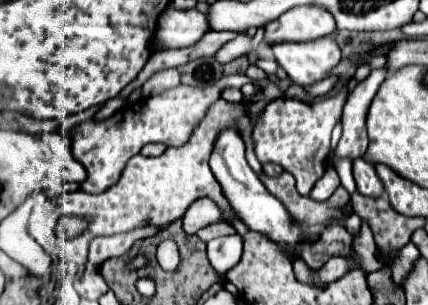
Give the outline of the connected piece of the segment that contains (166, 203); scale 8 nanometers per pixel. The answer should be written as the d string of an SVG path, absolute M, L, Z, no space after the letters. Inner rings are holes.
M218 99L218 103L214 103L214 107L210 107L210 111L206 113L206 119L202 119L202 123L194 129L190 143L186 143L182 147L168 147L160 157L136 155L126 165L122 179L114 187L110 187L110 191L104 191L102 195L86 195L84 191L74 191L74 193L56 197L54 203L50 205L50 211L46 217L46 227L44 227L46 235L50 239L50 245L54 245L54 249L58 247L60 257L66 265L70 265L70 263L84 265L86 247L88 247L90 239L94 239L98 235L126 233L140 225L166 227L172 221L182 219L186 209L190 207L190 203L194 203L196 199L202 199L202 197L210 197L222 209L226 221L238 219L238 213L230 207L230 201L222 195L222 187L216 181L216 177L212 175L208 159L214 151L214 143L216 143L220 131L224 131L226 127L234 127L240 133L240 127L238 127L240 117L250 117L246 103L242 103L242 101L232 103L226 99ZM64 213L82 215L84 219L90 219L88 229L84 229L82 235L70 239L70 241L60 241L56 237L54 229L58 223L58 215L64 215Z

